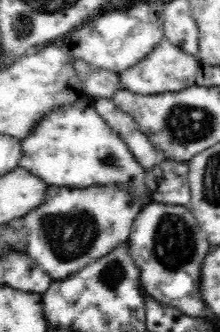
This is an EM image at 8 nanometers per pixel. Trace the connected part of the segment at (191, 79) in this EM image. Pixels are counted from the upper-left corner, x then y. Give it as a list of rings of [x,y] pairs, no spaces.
[[[165,36],[142,60],[118,73],[124,89],[136,94],[160,94],[178,92],[196,82],[201,61],[193,54],[170,42]]]

